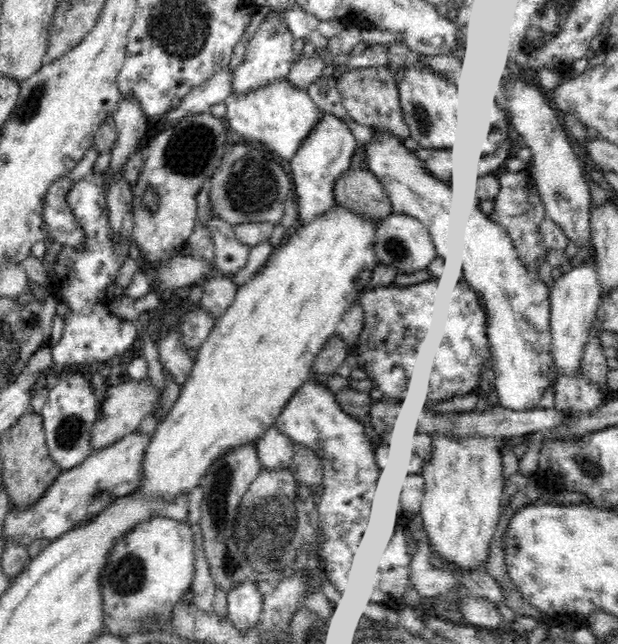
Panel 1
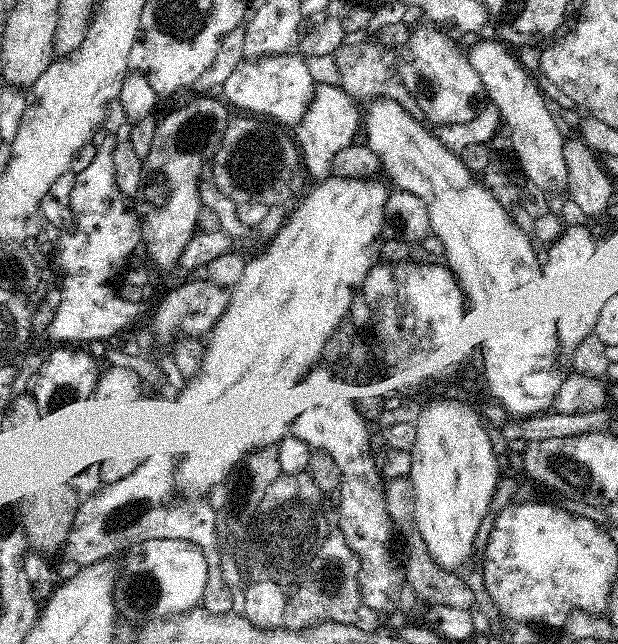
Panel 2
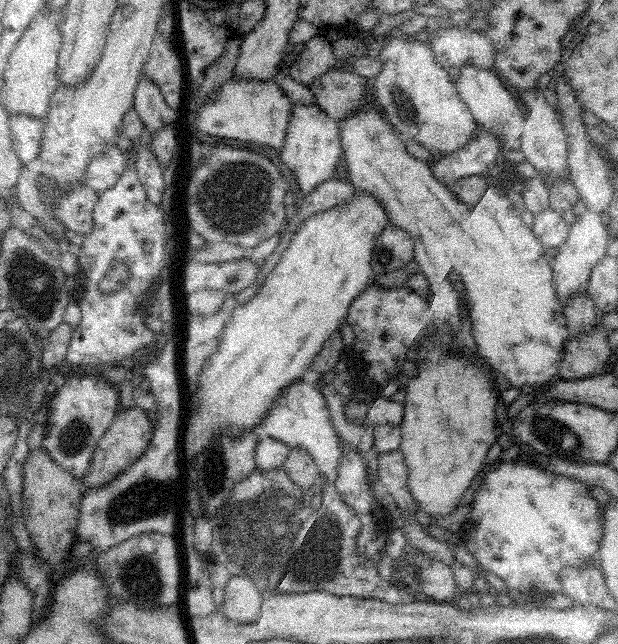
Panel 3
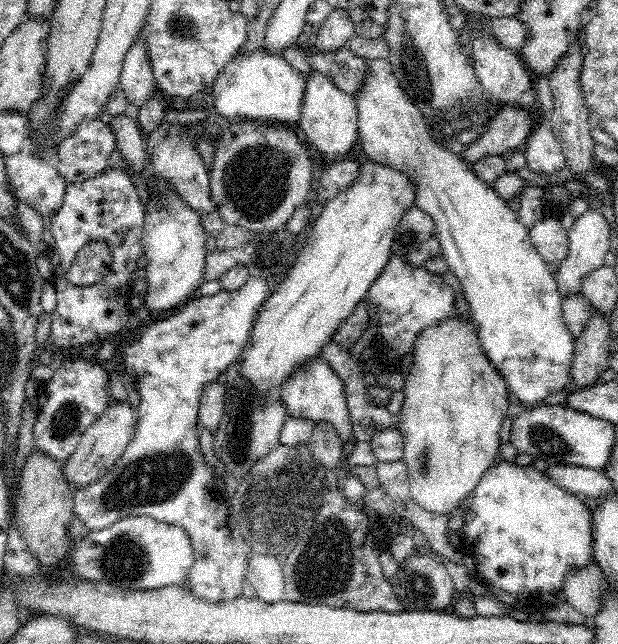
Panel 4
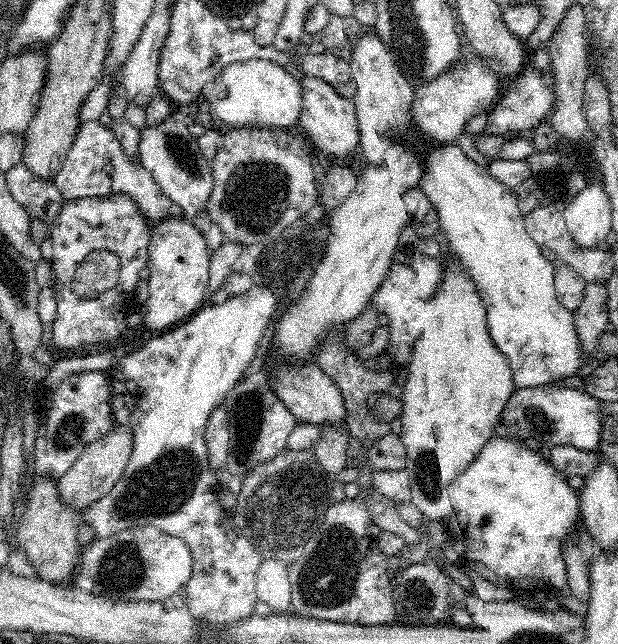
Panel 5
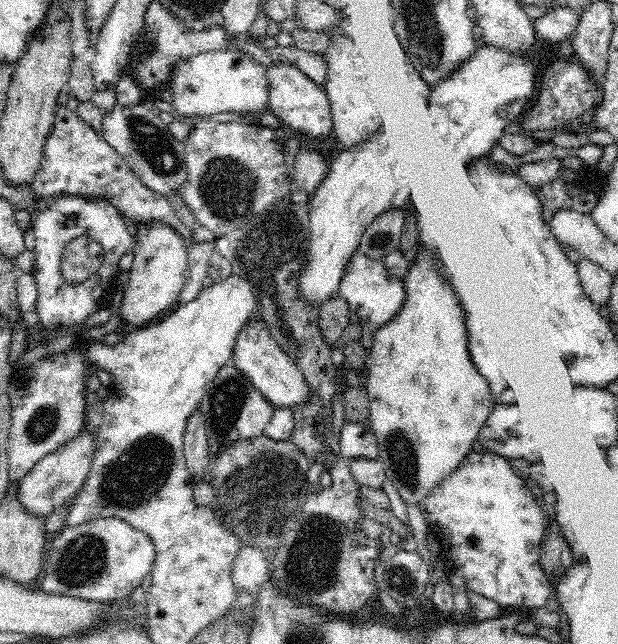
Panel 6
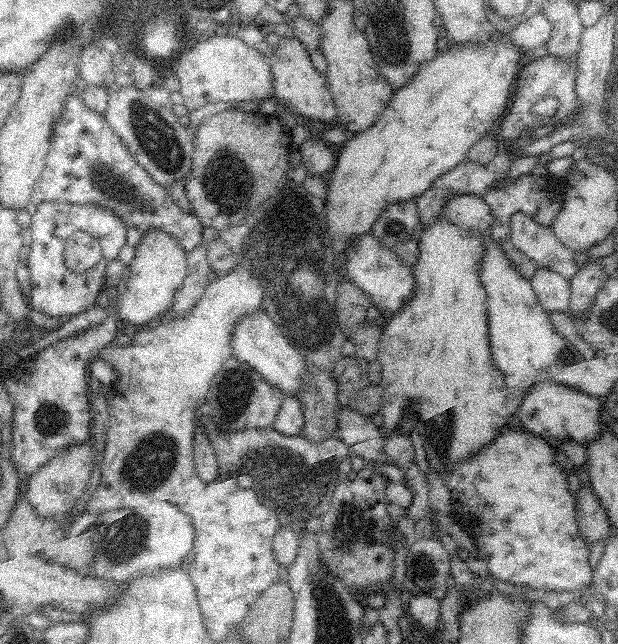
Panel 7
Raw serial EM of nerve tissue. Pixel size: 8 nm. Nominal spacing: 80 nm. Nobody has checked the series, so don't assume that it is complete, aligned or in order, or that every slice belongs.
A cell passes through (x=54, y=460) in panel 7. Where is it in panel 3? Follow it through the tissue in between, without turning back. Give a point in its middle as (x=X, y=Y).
(x=128, y=438)

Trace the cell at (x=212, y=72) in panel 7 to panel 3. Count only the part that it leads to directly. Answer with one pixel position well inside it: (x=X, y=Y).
(x=249, y=112)

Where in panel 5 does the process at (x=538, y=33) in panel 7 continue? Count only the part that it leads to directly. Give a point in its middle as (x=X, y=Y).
(x=520, y=20)

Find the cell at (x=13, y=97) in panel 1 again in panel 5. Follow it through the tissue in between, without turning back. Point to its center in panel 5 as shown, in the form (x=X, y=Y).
(x=8, y=152)

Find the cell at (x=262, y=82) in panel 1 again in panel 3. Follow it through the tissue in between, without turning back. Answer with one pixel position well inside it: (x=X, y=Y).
(x=261, y=51)

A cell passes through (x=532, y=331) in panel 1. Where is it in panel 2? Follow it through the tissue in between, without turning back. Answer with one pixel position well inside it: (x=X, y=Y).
(x=495, y=263)

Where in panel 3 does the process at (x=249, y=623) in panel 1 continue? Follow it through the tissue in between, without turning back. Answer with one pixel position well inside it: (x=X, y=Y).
(x=243, y=606)

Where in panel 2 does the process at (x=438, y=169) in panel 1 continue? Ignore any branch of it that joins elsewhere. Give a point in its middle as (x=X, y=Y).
(x=455, y=138)

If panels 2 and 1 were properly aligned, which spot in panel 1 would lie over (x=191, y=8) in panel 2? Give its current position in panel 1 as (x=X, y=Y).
(x=185, y=21)

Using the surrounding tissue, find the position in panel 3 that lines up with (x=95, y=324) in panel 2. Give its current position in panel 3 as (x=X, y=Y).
(x=116, y=355)

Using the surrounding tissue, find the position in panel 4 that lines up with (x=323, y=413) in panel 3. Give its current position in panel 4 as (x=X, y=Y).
(x=343, y=398)

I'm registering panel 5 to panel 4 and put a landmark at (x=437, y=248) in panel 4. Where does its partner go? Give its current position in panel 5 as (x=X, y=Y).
(x=433, y=234)

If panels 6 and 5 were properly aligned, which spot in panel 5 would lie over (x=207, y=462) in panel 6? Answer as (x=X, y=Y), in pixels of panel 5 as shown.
(x=233, y=468)

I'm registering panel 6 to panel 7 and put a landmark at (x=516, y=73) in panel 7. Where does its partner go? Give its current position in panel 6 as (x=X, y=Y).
(x=550, y=61)

